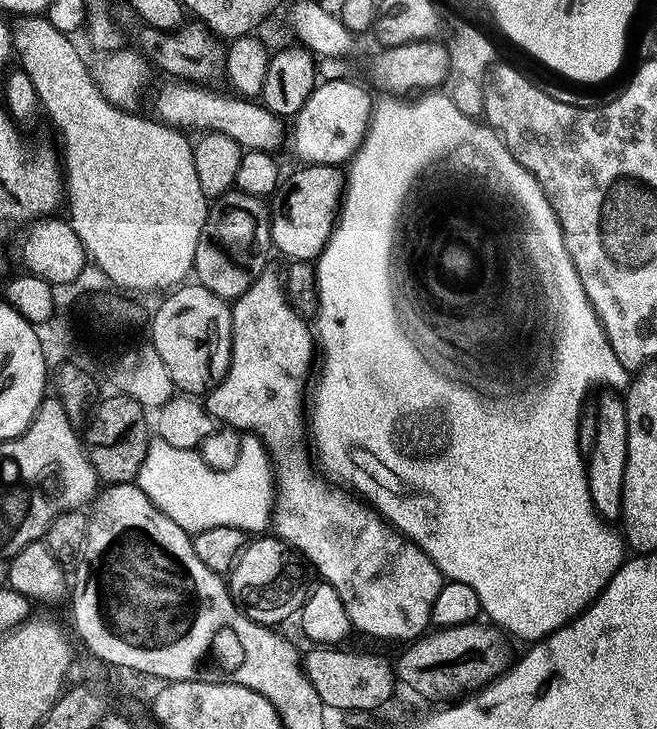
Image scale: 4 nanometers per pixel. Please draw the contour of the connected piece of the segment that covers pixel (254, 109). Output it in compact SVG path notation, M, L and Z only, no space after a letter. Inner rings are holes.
M177 78L165 81L166 83L154 98L155 115L172 127L189 130L196 128L198 132L218 132L236 141L241 149L247 151L262 151L273 153L276 143L285 139L285 121L274 115L263 103L250 98L235 95L224 96L205 85L194 84L191 81Z

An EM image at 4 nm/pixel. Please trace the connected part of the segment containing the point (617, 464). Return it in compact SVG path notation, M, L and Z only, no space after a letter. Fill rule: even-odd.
M605 391L596 404L596 429L592 432L592 449L586 452L588 489L594 502L594 510L605 522L620 520L622 510L622 482L626 474L628 453L628 419L623 399L615 391Z

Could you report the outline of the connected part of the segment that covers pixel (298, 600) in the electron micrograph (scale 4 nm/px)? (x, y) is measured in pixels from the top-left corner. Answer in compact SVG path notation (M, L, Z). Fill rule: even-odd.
M260 534L257 540L249 539L240 552L240 557L232 565L232 571L227 573L226 583L228 593L232 596L232 601L239 606L241 612L254 622L267 624L269 626L280 626L283 620L288 620L299 613L300 608L304 605L304 599L308 597L310 591L310 579L304 573L306 561L296 549L291 548L285 540L281 540L275 534Z

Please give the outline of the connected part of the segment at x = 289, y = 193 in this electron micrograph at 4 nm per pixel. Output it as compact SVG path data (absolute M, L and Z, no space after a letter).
M303 165L290 176L285 175L268 204L273 249L280 250L293 261L315 261L334 227L342 202L343 185L343 175L333 165Z

